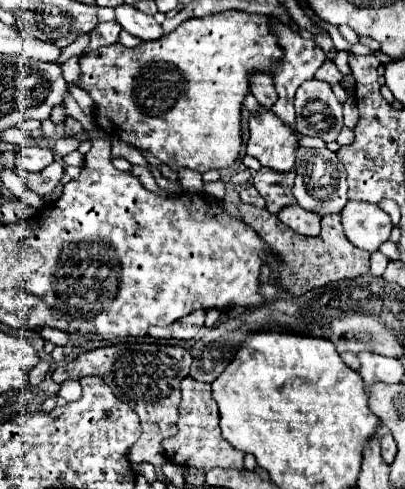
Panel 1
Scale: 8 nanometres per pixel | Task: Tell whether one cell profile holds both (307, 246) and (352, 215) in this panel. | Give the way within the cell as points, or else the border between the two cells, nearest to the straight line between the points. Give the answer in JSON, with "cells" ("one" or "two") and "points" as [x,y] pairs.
{"cells":"two","points":[[341,213],[342,226],[345,235],[349,238],[349,241],[351,241],[351,243],[353,243],[355,247],[368,251],[370,254]]}

